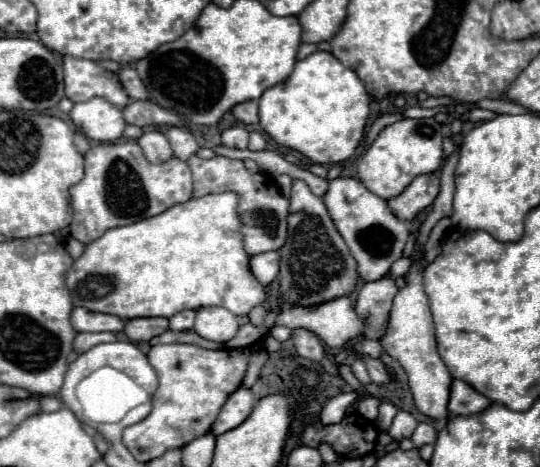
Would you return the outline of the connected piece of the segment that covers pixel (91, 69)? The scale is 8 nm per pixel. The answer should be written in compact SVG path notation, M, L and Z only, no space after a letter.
M63 57L63 73L65 73L65 97L73 103L87 101L91 97L103 97L115 107L123 109L131 99L121 87L119 75L103 69L95 61Z

